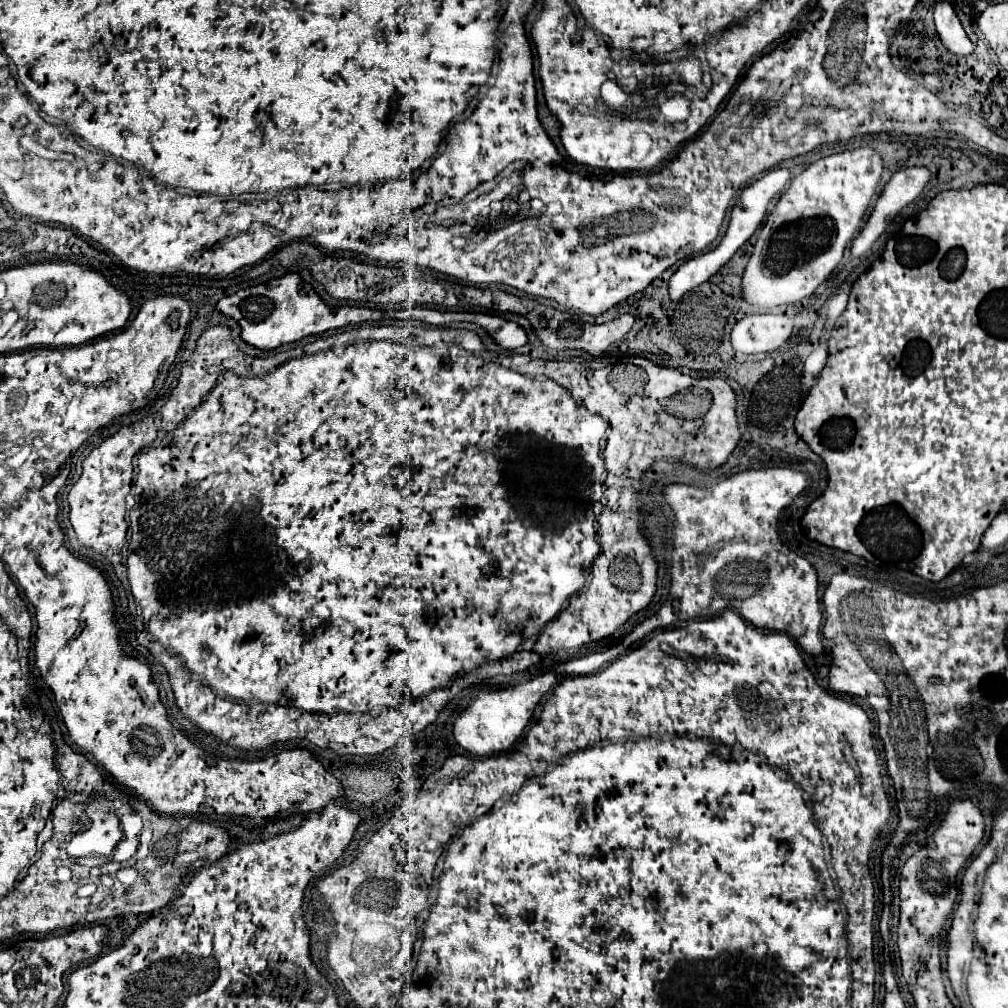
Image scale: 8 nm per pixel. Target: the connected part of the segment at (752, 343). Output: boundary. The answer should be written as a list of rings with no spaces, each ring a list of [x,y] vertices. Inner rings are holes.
[[[753,314],[733,326],[731,346],[741,354],[767,354],[783,346],[793,324],[785,314]]]

